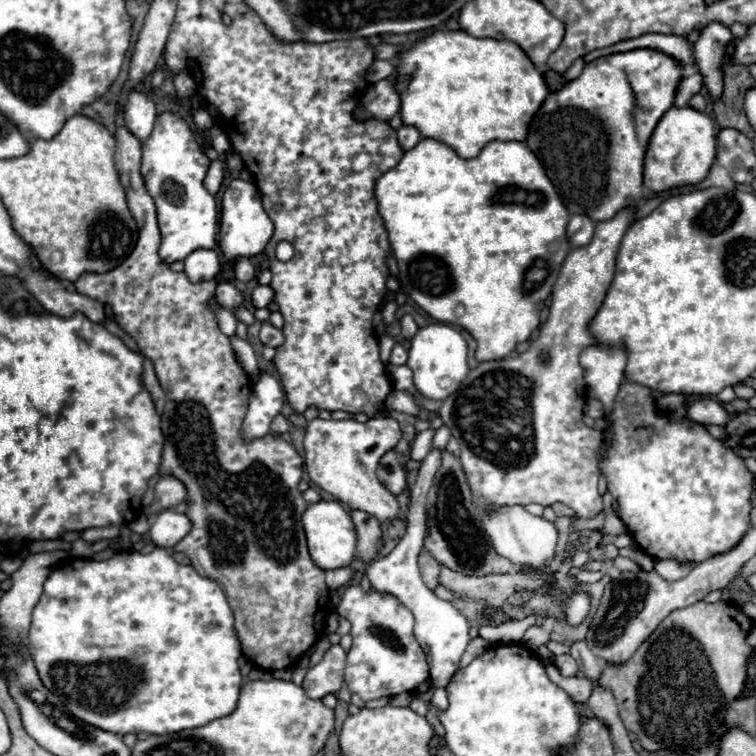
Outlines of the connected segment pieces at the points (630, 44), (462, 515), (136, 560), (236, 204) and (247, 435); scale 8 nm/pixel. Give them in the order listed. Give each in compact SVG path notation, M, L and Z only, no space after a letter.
M643 34L639 38L631 38L631 40L623 40L619 44L601 48L601 50L593 50L589 52L583 60L585 62L593 62L601 56L609 56L609 54L617 54L617 52L629 52L629 50L637 50L637 48L655 48L661 50L669 56L673 56L675 60L679 60L683 66L691 62L691 46L687 44L687 40L683 36L673 36L673 34Z
M447 450L441 452L441 466L439 466L433 486L427 494L425 508L427 508L425 550L431 552L437 562L441 562L461 574L473 574L473 576L511 572L513 566L509 564L509 560L501 558L493 550L487 532L483 532L483 520L481 520L479 508L475 506L475 502L471 498L459 458Z
M155 548L151 554L141 554L137 550L121 550L115 552L109 560L97 562L97 560L71 560L65 566L51 572L43 586L43 594L39 604L33 610L31 628L27 634L27 646L29 654L35 662L35 668L45 684L47 690L51 690L65 708L79 720L113 732L113 734L167 734L167 732L181 732L189 728L203 726L211 720L217 720L219 716L229 716L235 710L235 704L239 700L239 688L243 686L241 670L239 670L239 656L241 656L241 640L235 632L235 616L231 612L231 606L219 588L215 580L209 580L205 576L199 576L193 566L177 564L171 554L165 548Z
M235 178L223 194L221 200L221 226L219 226L219 246L225 260L233 264L237 258L251 258L265 250L269 238L273 236L273 222L261 206L261 196L253 182Z
M261 372L259 382L253 384L249 412L241 426L241 436L245 442L257 440L269 434L271 420L275 418L275 414L281 412L283 396L285 394L283 394L279 380L267 372Z

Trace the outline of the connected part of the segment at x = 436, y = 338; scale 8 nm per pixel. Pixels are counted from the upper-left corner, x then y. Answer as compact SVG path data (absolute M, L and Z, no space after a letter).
M433 322L425 328L419 328L415 338L411 340L409 348L409 360L407 366L413 370L413 380L415 388L431 400L445 400L459 388L459 384L465 380L469 374L469 364L467 364L467 342L465 338L449 324Z

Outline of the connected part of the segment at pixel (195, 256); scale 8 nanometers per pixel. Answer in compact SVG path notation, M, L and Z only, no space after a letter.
M195 250L185 258L185 274L191 282L213 280L219 272L219 256L215 250Z

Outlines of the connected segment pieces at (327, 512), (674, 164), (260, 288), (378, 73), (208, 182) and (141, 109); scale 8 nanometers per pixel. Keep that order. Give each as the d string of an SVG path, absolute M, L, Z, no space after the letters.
M321 500L317 504L311 504L307 508L307 512L303 514L303 526L305 526L305 534L307 534L309 554L319 568L323 568L323 570L345 568L355 560L355 544L357 544L355 524L353 524L349 512L337 500L331 500L331 502Z
M673 106L663 114L651 136L643 172L645 188L659 194L679 186L695 186L707 178L715 162L715 154L717 154L717 140L711 118L693 108Z
M258 284L253 290L253 304L255 304L255 308L267 306L269 302L273 302L273 296L275 296L275 292L273 292L273 288L270 285Z
M375 60L373 66L371 66L369 72L367 72L367 80L369 80L371 84L375 84L375 82L391 76L393 70L395 70L395 64L393 64L391 60Z
M215 160L215 162L211 162L211 166L209 166L207 178L205 178L205 188L207 188L211 194L217 194L219 188L221 188L221 182L223 182L223 162L221 162L221 160Z
M131 92L127 106L125 106L125 126L129 128L131 134L135 134L139 140L147 140L151 136L155 120L157 120L157 110L155 102L147 98L143 92Z

